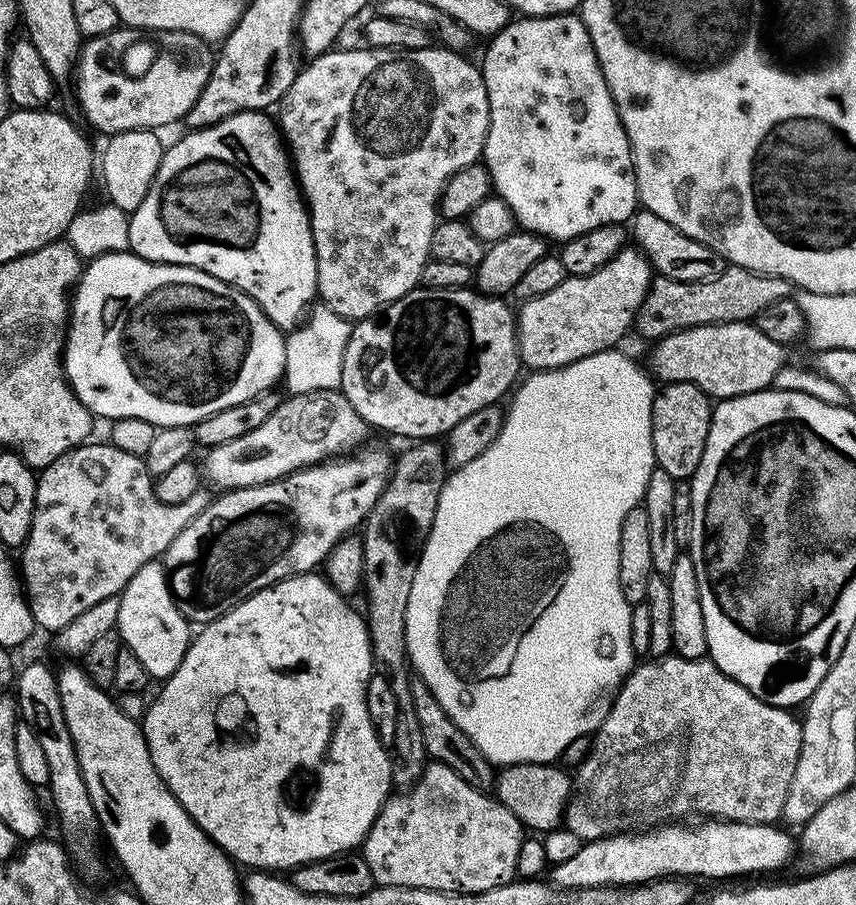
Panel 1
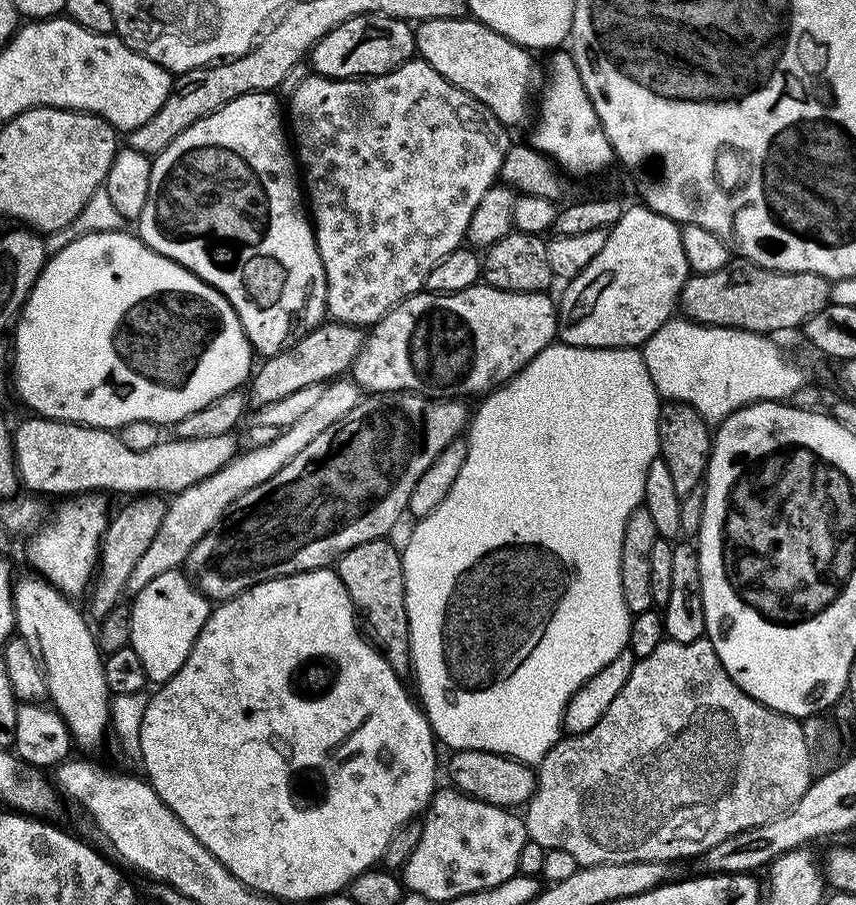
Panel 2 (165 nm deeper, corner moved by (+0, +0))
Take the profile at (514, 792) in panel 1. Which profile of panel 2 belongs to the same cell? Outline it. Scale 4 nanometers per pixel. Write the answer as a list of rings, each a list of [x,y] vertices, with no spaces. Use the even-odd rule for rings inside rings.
[[[462,748],[451,753],[448,760],[448,776],[451,787],[465,792],[468,796],[478,798],[482,802],[490,802],[499,808],[516,810],[527,805],[536,792],[536,768],[516,760],[512,756],[503,756],[497,752]]]

